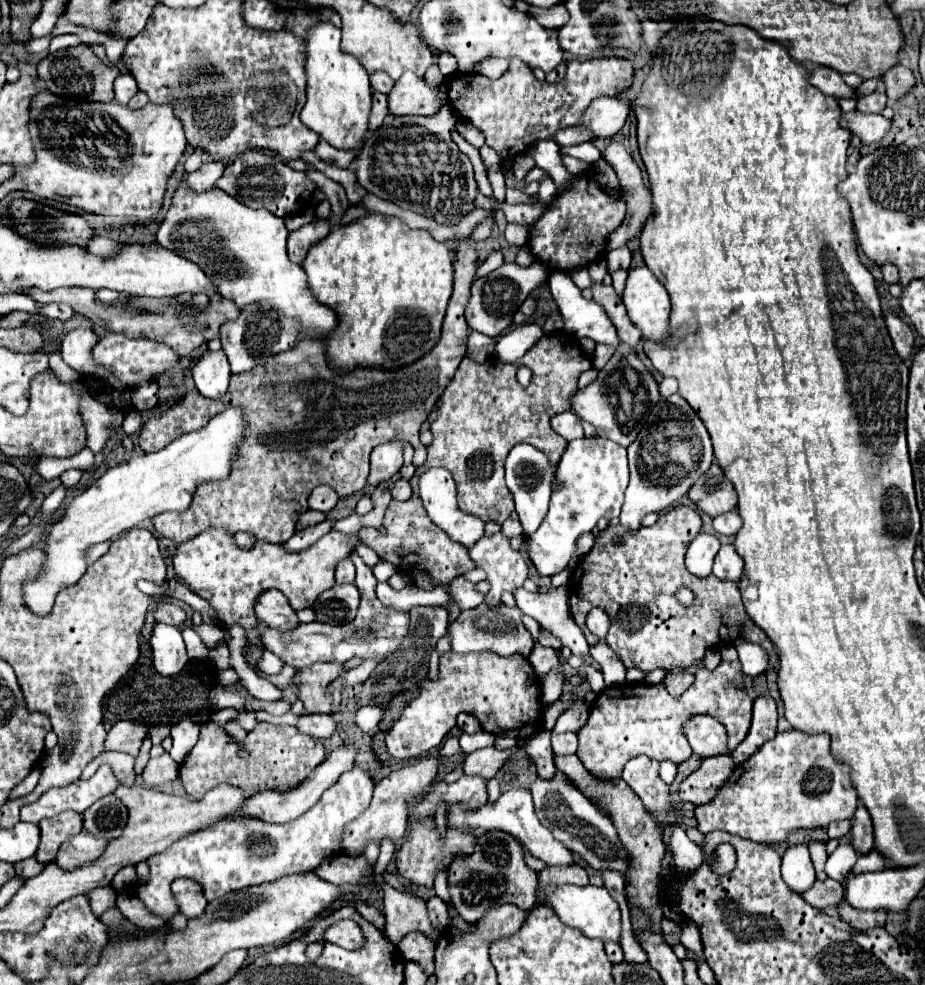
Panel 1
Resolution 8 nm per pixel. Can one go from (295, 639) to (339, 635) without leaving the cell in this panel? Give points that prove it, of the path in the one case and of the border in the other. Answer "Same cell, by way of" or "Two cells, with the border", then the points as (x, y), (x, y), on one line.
Same cell, by way of (315, 641)

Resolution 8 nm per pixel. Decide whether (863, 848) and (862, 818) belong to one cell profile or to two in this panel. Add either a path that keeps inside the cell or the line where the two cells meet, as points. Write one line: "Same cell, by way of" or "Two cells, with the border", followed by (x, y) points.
Same cell, by way of (860, 845)

